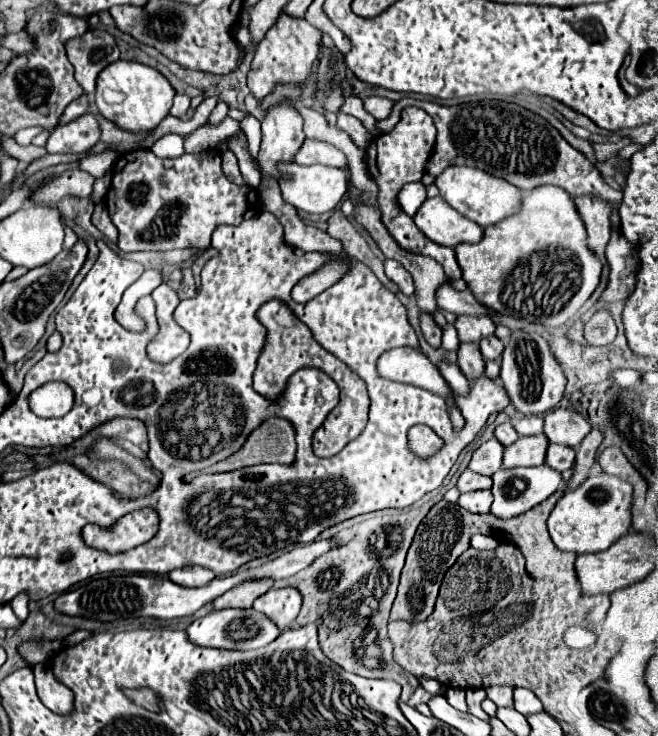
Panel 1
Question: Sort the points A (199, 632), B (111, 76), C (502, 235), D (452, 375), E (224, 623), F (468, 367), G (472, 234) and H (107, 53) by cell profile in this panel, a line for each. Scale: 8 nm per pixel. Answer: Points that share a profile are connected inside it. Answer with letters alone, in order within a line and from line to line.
A E
B
C
D
F
G
H

